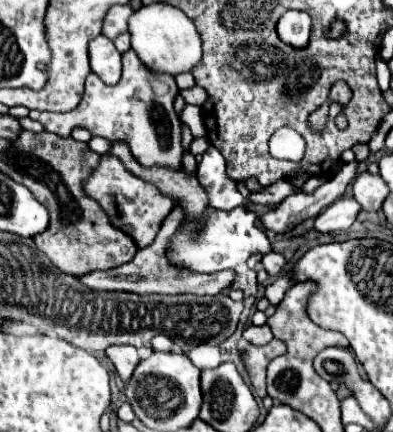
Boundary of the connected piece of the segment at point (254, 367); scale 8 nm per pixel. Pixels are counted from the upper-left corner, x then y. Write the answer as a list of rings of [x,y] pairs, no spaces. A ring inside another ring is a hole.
[[[271,340],[269,344],[265,346],[245,346],[245,352],[243,352],[243,360],[247,364],[247,372],[251,376],[251,384],[255,388],[255,392],[259,394],[259,398],[265,398],[267,396],[267,390],[265,390],[265,370],[267,370],[267,364],[285,354],[287,352],[287,346],[281,342],[281,340]]]

